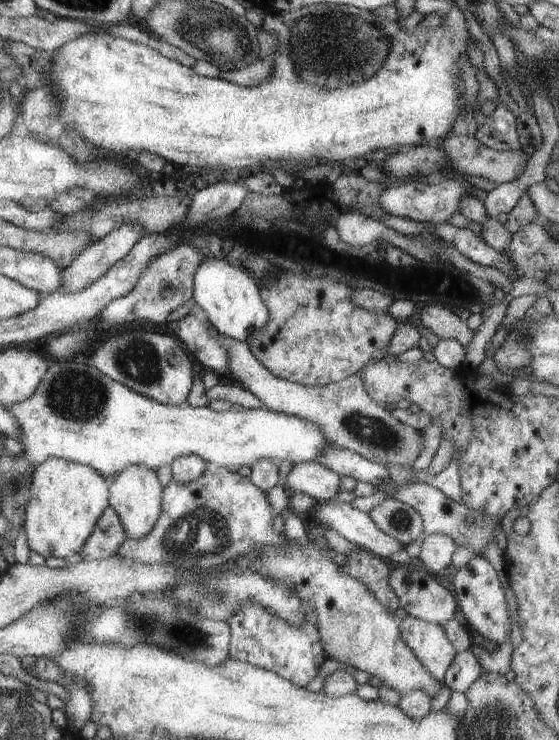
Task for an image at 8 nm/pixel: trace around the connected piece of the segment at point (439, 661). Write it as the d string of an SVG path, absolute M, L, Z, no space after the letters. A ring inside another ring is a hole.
M408 615L400 620L400 636L434 680L443 683L456 653L443 626Z

